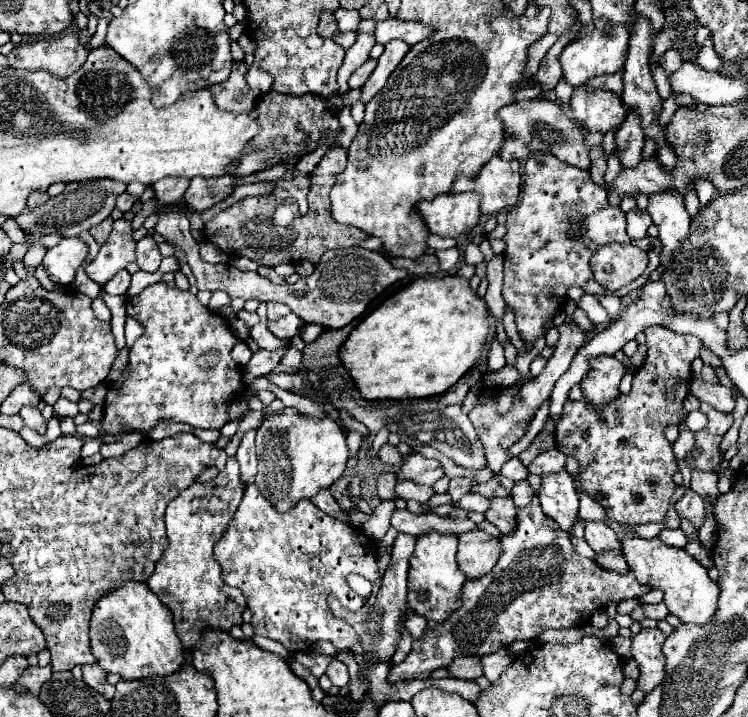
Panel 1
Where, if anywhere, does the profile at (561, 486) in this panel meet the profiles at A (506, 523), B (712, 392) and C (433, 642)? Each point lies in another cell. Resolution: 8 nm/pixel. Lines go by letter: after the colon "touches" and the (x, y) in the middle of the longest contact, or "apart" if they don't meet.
A: apart
B: apart
C: touches (551, 517)

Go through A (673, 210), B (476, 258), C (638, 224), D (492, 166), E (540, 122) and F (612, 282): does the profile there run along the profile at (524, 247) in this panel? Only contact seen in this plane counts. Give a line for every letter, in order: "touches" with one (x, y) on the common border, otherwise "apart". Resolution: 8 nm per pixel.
A: touches (659, 252)
B: apart
C: touches (629, 235)
D: touches (517, 201)
E: touches (560, 159)
F: touches (628, 283)

